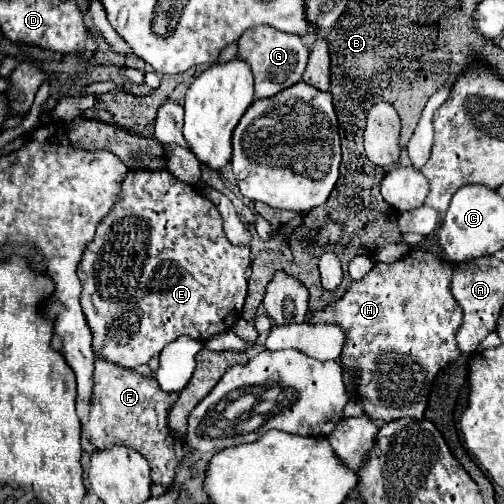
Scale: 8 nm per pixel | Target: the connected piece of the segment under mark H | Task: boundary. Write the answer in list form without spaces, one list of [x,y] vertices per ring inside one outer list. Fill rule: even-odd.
[[[410,250],[406,256],[402,256],[392,264],[376,262],[374,268],[362,280],[350,284],[342,300],[334,300],[334,304],[330,304],[330,308],[322,308],[322,312],[310,312],[308,318],[310,324],[328,322],[346,328],[346,344],[342,348],[340,364],[356,374],[354,398],[362,402],[364,414],[370,416],[372,420],[390,422],[402,416],[410,416],[416,420],[424,418],[424,410],[428,406],[428,394],[432,384],[436,382],[438,372],[462,356],[456,344],[458,324],[462,322],[462,308],[458,308],[458,302],[450,292],[450,276],[452,276],[450,262],[424,250]],[[396,372],[406,374],[406,376],[400,374],[398,380],[392,380],[392,386],[398,388],[392,390],[390,386],[378,382],[386,376],[398,376]]]

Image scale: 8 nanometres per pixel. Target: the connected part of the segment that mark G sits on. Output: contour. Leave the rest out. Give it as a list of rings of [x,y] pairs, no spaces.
[[[260,24],[260,26],[246,30],[240,36],[238,54],[252,68],[254,82],[256,82],[256,98],[270,98],[270,96],[278,94],[280,90],[302,80],[310,48],[306,48],[302,38],[296,34],[286,34],[286,32],[280,32],[280,30],[270,28],[266,24]]]

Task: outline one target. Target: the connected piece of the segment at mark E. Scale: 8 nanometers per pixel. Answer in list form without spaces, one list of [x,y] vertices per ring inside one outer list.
[[[130,170],[128,176],[124,178],[124,184],[122,184],[122,200],[98,224],[96,236],[86,246],[84,256],[78,264],[78,278],[82,282],[80,304],[82,304],[82,312],[86,316],[86,322],[88,322],[90,330],[92,330],[92,336],[94,336],[92,348],[94,348],[96,358],[104,358],[104,360],[110,360],[112,364],[134,370],[142,364],[148,364],[150,358],[158,356],[168,342],[172,342],[174,338],[178,338],[182,334],[204,342],[204,340],[208,340],[210,336],[214,336],[218,332],[230,330],[234,326],[234,322],[240,318],[244,298],[246,298],[246,292],[248,292],[248,280],[246,280],[248,264],[250,264],[250,250],[244,248],[244,246],[234,246],[226,240],[218,208],[210,200],[206,200],[206,196],[202,196],[194,186],[190,186],[186,182],[180,182],[168,170],[156,170],[156,172],[152,172],[152,170]]]

